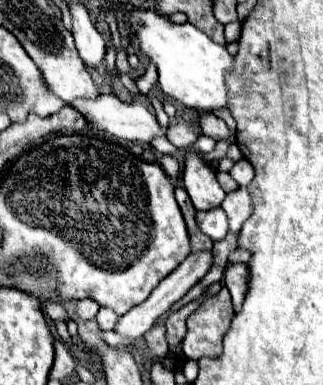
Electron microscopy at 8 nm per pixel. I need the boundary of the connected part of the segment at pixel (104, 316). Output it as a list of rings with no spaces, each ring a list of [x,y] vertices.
[[[101,308],[95,320],[97,320],[97,324],[99,324],[103,330],[113,330],[115,324],[119,322],[119,314],[115,316],[115,312],[113,312],[111,308]]]

